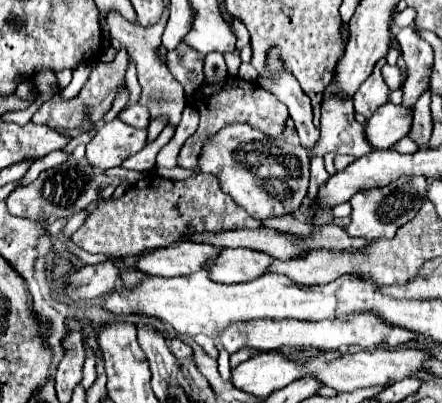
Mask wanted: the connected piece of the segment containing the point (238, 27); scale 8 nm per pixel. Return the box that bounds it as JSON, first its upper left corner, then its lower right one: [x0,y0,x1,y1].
[233,16,250,51]

